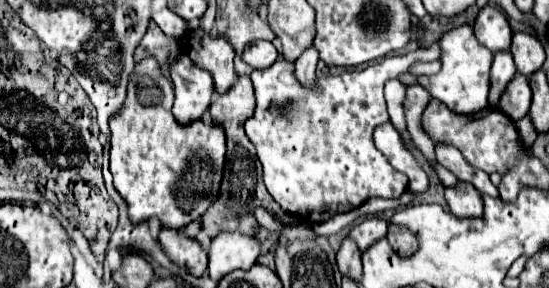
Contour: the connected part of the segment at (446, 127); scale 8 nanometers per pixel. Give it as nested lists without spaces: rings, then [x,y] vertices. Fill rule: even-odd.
[[[432,99],[428,103],[422,119],[424,119],[424,131],[430,135],[430,139],[434,143],[450,143],[450,145],[458,147],[472,167],[478,167],[486,173],[496,171],[496,173],[504,175],[508,171],[508,167],[516,161],[516,157],[526,151],[520,143],[514,121],[492,107],[482,109],[480,113],[474,113],[474,115],[456,115],[444,103],[440,103],[438,99]]]

